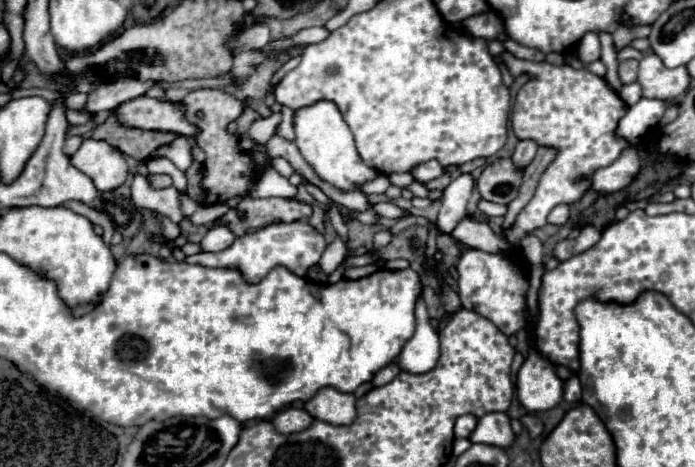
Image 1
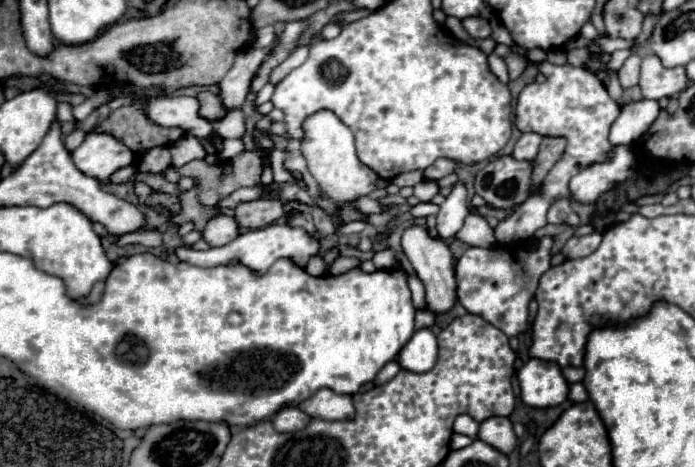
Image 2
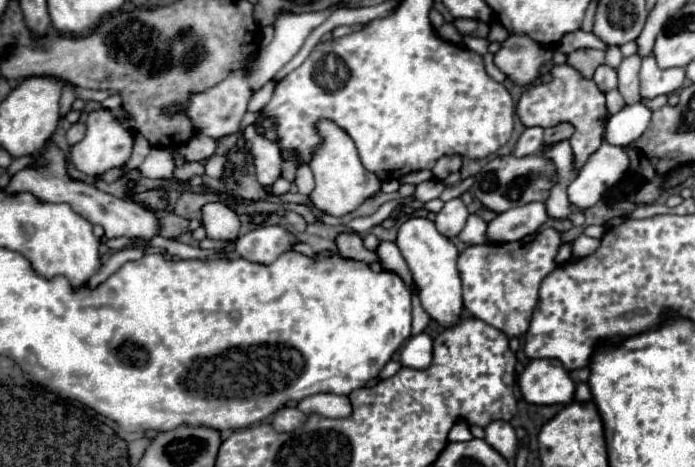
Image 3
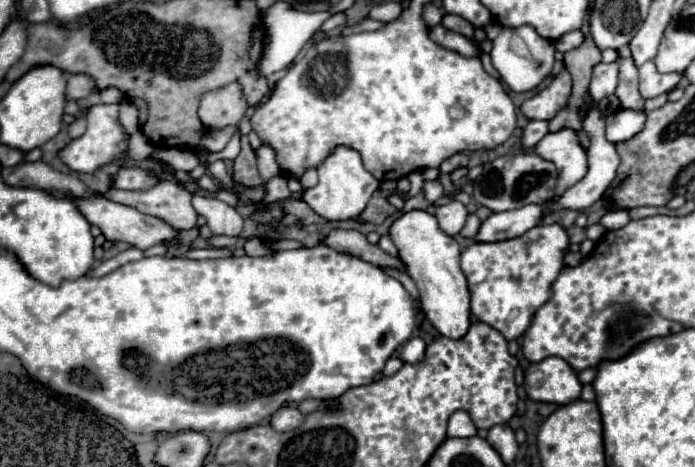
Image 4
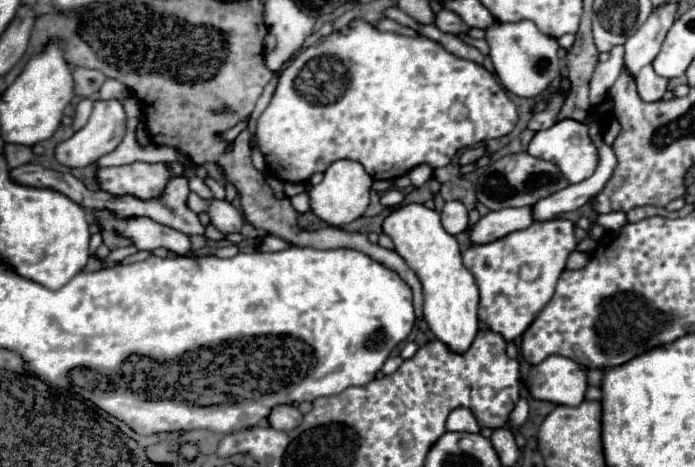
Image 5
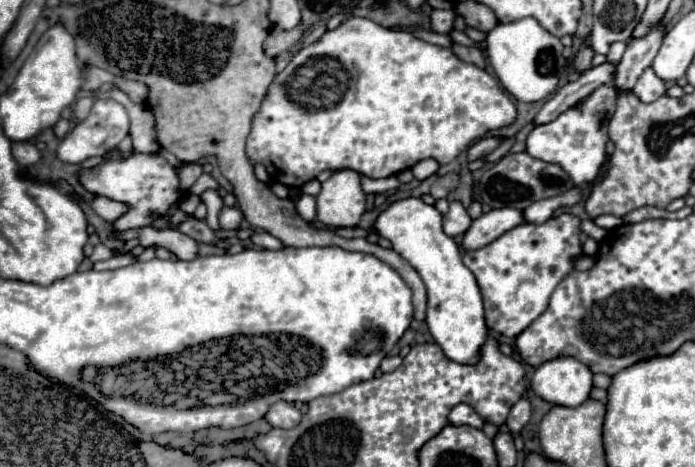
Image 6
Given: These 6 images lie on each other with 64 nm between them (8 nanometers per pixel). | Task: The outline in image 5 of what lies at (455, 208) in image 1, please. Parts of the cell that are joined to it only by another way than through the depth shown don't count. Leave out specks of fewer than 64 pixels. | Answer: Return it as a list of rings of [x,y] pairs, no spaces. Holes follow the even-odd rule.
[[[460,200],[446,202],[444,208],[440,210],[440,220],[442,220],[444,230],[448,234],[456,236],[468,228],[468,210],[464,208],[464,204]]]

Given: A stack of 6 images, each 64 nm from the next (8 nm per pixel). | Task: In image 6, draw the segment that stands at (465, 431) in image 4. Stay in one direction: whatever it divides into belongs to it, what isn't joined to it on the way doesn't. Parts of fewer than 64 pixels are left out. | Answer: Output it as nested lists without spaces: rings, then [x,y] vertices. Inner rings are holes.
[[[458,404],[456,408],[452,408],[452,412],[448,416],[448,424],[450,426],[472,426],[478,430],[484,426],[480,416],[476,416],[474,408],[468,404]]]

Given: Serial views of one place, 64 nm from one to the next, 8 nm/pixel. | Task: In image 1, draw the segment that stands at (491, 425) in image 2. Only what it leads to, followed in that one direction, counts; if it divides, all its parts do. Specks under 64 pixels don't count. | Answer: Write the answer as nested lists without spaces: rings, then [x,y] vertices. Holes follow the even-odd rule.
[[[488,412],[478,420],[478,426],[468,436],[472,444],[492,444],[498,448],[508,448],[514,440],[514,432],[510,428],[510,418],[506,412]]]

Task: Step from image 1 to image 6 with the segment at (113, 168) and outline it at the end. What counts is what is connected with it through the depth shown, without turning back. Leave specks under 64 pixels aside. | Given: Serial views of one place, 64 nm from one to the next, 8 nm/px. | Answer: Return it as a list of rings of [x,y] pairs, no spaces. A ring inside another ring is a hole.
[[[96,100],[88,118],[80,124],[76,124],[76,128],[58,144],[58,158],[62,162],[68,162],[68,164],[82,164],[86,158],[92,158],[92,156],[104,156],[108,154],[112,148],[116,148],[120,144],[120,140],[128,134],[130,130],[130,118],[128,118],[128,112],[122,104],[118,104],[116,100]]]

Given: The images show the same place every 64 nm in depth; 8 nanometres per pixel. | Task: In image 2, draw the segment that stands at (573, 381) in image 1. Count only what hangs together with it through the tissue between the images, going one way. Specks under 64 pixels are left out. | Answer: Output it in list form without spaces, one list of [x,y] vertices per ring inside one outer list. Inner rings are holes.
[[[574,382],[574,384],[570,384],[568,398],[570,398],[572,402],[586,402],[586,400],[588,400],[588,394],[584,392],[584,386],[582,386],[580,382]]]

